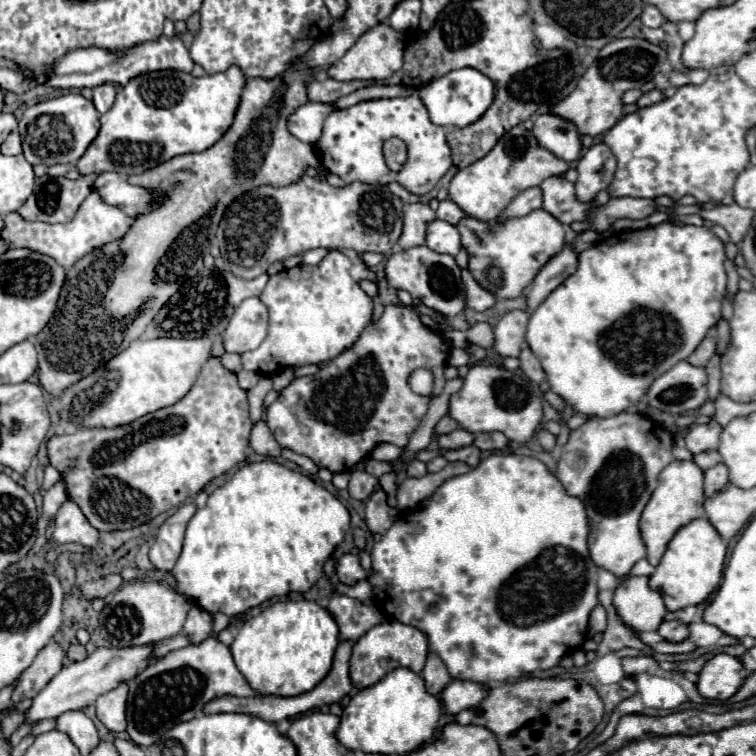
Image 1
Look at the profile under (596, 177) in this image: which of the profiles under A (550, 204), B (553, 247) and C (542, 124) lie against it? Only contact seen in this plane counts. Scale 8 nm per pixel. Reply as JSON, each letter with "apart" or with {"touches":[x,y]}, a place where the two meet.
{"A":{"touches":[579,199]},"B":"apart","C":{"touches":[579,158]}}

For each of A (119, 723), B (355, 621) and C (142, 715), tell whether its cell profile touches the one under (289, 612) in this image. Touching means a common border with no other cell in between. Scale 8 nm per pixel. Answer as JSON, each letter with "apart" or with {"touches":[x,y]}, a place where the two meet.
{"A":"apart","B":{"touches":[334,619]},"C":{"touches":[241,672]}}

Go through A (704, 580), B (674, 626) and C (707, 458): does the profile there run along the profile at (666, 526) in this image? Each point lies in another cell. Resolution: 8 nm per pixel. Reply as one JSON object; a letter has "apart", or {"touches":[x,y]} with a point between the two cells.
{"A":{"touches":[673,536]},"B":"apart","C":{"touches":[698,465]}}

